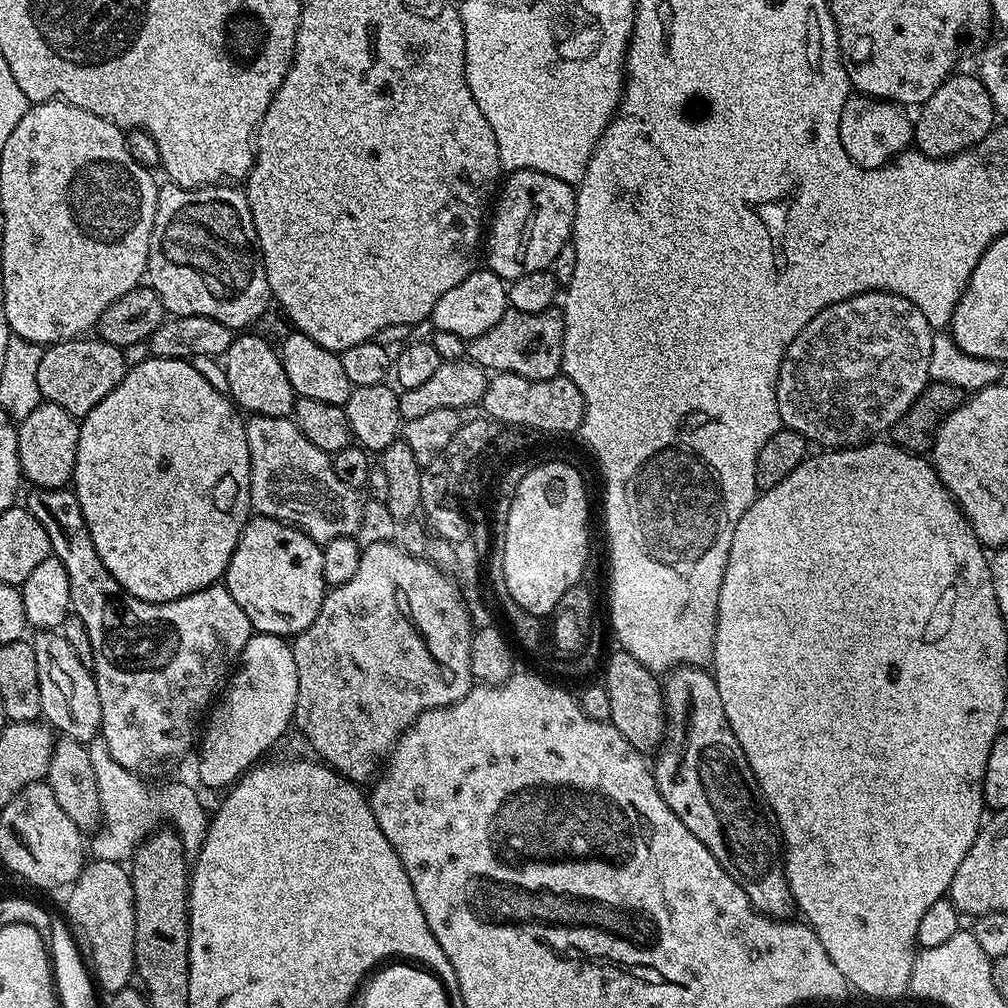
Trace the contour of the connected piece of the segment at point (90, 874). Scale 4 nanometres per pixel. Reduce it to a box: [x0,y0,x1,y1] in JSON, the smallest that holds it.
[66,859,136,994]

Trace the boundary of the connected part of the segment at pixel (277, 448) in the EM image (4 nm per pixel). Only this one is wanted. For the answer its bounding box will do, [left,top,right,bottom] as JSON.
[244,415,364,546]

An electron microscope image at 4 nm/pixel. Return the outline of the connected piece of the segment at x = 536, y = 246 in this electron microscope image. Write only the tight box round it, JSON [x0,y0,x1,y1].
[486,168,576,282]

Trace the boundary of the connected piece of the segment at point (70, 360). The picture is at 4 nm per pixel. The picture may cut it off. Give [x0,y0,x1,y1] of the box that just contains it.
[37,338,126,418]

